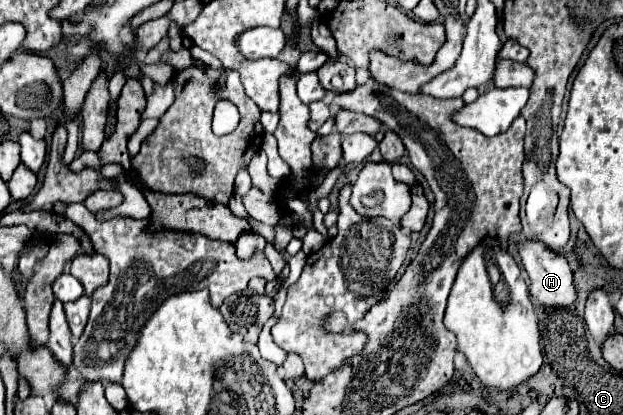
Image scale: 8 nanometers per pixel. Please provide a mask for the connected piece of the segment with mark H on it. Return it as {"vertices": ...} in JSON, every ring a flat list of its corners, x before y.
{"vertices":[[521,240,521,242,517,242,517,248,519,248,523,268,531,280,529,290,537,302,541,302,545,306,569,306,575,302,577,294,573,288,573,272,571,272,567,258,563,254,553,252,551,248,547,248,539,240]]}

